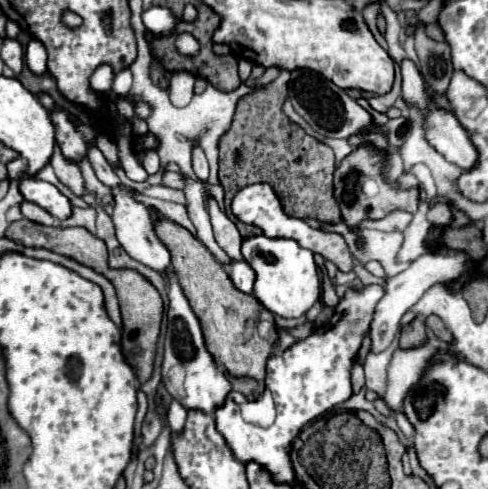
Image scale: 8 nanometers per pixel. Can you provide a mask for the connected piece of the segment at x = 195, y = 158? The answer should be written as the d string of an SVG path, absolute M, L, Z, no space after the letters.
M200 148L194 150L194 154L192 154L192 164L194 164L196 176L198 176L202 182L206 182L206 180L208 180L208 160L206 160L206 156L202 154Z

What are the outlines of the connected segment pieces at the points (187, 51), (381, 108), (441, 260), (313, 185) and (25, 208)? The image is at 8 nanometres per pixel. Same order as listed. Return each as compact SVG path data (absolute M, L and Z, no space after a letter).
M178 34L176 48L184 56L194 56L194 54L198 54L198 40L192 34Z
M396 66L396 78L394 78L394 86L390 92L382 94L382 96L372 96L370 98L370 106L378 112L386 112L390 106L394 106L394 100L400 96L400 84L402 84L402 76L398 74L398 66Z
M454 252L454 254L426 254L420 256L418 260L414 260L410 264L408 270L404 270L402 274L388 278L386 284L386 292L382 296L382 300L378 302L376 310L374 310L374 318L372 318L372 330L370 330L370 338L372 338L372 352L382 352L390 346L390 342L396 338L398 330L400 330L400 318L422 298L422 294L438 282L450 282L456 280L464 270L468 268L468 256L464 252Z
M280 70L280 76L274 82L254 90L250 96L244 96L244 114L234 120L232 128L220 142L220 184L226 196L226 216L238 226L242 238L254 236L258 228L236 220L230 212L230 202L240 188L254 182L270 184L290 216L314 218L328 224L342 222L340 206L334 198L334 152L300 130L300 126L290 122L282 112L288 94L288 78L290 72Z
M22 202L22 214L24 218L36 222L36 224L44 224L44 226L56 226L56 218L52 214L48 214L44 208L40 208L34 202Z

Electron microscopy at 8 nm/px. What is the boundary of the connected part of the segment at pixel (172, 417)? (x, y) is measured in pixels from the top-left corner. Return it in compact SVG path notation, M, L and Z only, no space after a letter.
M174 400L172 404L170 404L170 408L168 408L168 426L170 426L170 430L174 432L174 434L180 434L182 432L182 428L184 428L184 422L186 422L186 410Z

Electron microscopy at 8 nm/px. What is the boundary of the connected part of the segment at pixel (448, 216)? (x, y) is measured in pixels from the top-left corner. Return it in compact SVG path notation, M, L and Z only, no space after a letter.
M438 202L438 204L434 204L430 210L428 210L428 220L434 226L442 226L442 228L446 228L450 222L452 222L452 210L450 210L450 206L446 204L446 202Z

